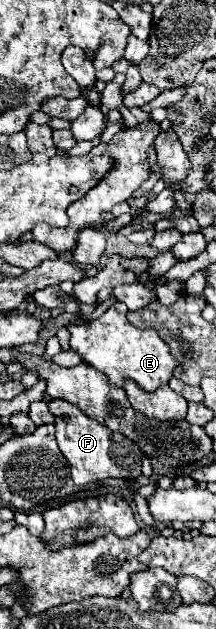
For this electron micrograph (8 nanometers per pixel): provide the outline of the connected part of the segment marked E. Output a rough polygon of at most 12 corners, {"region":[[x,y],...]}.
{"region":[[116,302],[68,324],[70,348],[122,386],[152,392],[176,368],[156,330]]}

